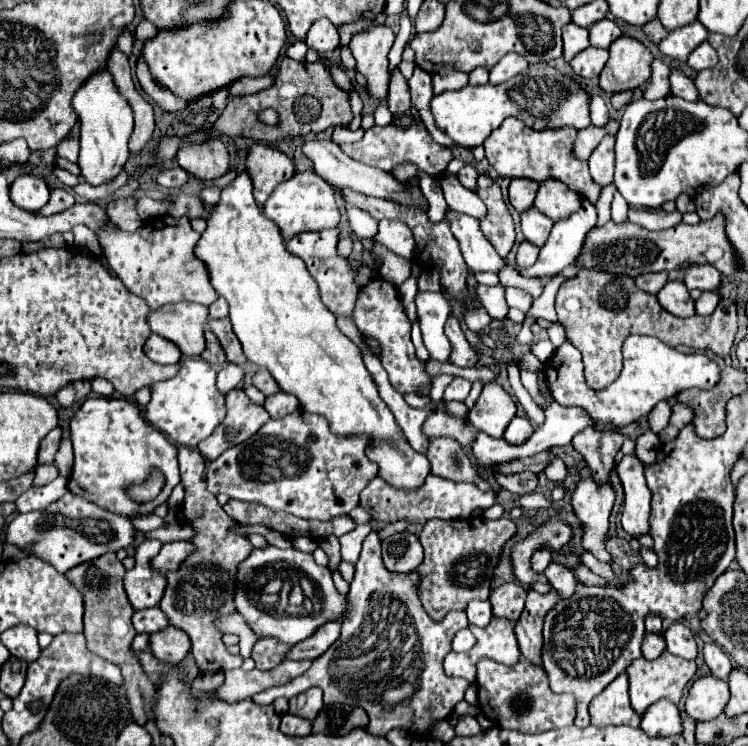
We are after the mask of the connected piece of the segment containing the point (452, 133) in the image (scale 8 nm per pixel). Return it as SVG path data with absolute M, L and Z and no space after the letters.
M550 66L528 68L524 74L518 74L516 78L500 86L468 84L460 90L442 92L430 100L430 112L442 132L446 132L456 144L468 148L482 144L490 136L490 132L496 130L508 116L524 120L534 130L558 126L572 126L576 130L582 130L590 124L586 82L576 84L570 76Z

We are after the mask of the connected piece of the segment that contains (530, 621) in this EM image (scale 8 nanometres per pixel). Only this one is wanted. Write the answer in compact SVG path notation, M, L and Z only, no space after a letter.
M552 588L548 594L538 594L534 590L528 592L524 612L516 622L516 638L520 644L520 652L526 662L542 666L542 624L546 612L560 600L560 594Z

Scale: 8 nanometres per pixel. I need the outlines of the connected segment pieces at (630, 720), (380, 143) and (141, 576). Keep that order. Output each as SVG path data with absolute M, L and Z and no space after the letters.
M620 674L590 702L590 716L594 726L606 724L628 724L634 728L640 726L642 716L634 712L634 708L630 706L626 674Z
M392 124L380 128L380 126L372 126L370 130L364 132L364 138L352 144L342 144L340 146L350 158L358 160L358 162L374 162L374 166L382 168L382 170L392 170L396 164L400 162L414 162L416 166L420 166L424 172L438 176L446 170L448 162L452 160L452 154L448 148L436 144L430 136L430 132L424 128L424 124L418 126L410 126L410 128L396 128Z
M144 540L136 548L136 566L124 576L124 588L134 610L158 606L162 600L162 594L166 590L166 578L154 572L150 566L150 558L158 554L160 546L160 540Z

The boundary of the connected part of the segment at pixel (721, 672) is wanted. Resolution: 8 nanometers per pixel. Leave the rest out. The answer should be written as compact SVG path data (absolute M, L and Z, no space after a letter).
M704 644L704 660L710 668L710 672L722 680L728 678L728 674L732 672L732 664L730 664L730 658L720 650L720 646L716 644Z

